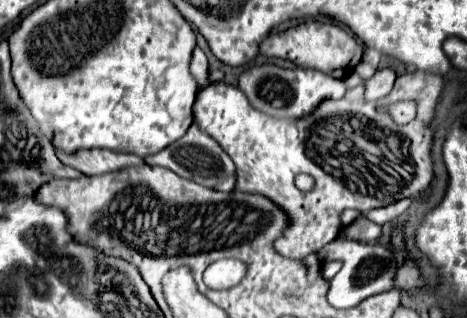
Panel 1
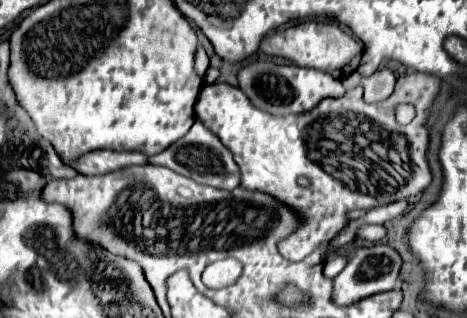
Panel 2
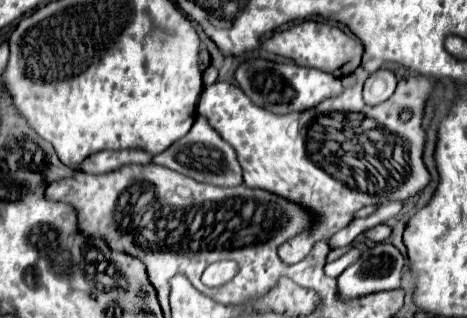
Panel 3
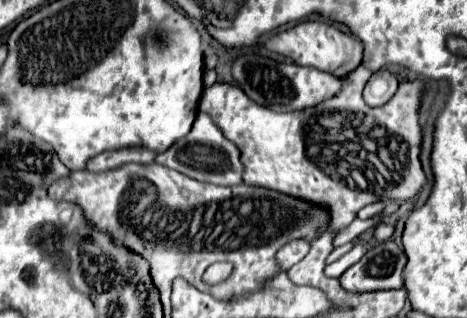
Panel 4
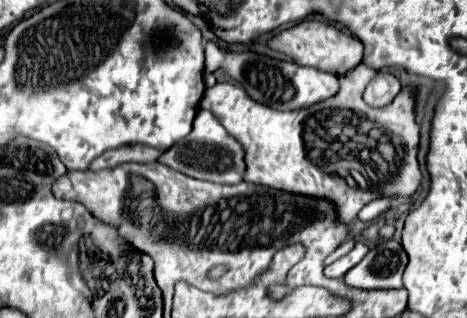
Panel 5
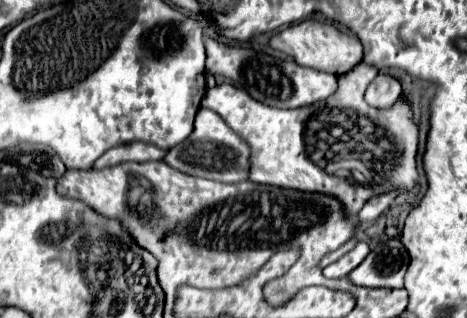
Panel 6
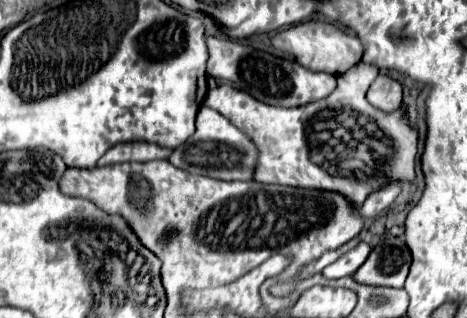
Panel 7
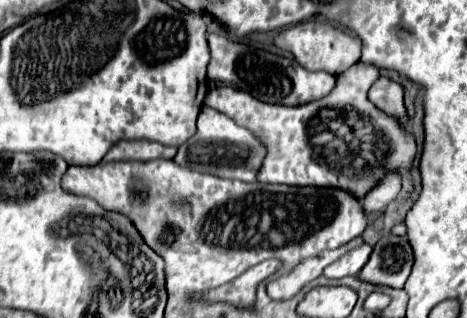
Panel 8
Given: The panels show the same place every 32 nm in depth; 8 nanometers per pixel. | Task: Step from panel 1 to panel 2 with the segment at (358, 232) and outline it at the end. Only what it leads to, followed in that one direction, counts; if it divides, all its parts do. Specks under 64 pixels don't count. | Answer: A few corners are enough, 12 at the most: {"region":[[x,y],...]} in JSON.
{"region":[[362,224],[356,238],[380,242],[386,230],[384,226]]}

